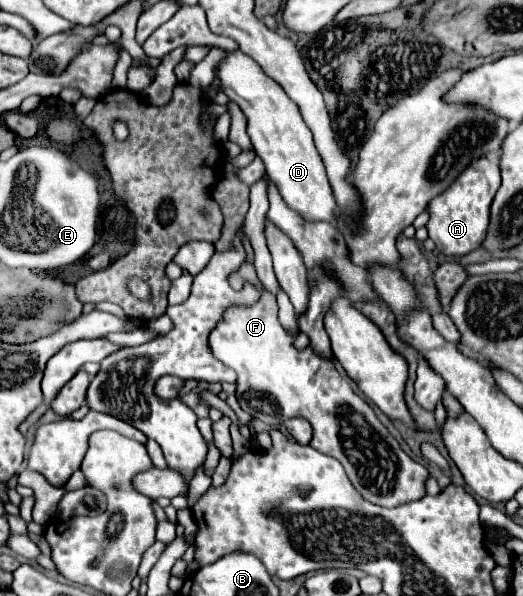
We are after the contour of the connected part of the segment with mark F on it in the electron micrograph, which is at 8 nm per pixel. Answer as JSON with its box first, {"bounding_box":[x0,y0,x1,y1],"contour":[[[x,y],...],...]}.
{"bounding_box":[209,288,427,508],"contour":[[[261,288],[259,300],[255,304],[251,306],[233,304],[231,308],[227,308],[227,312],[223,312],[223,318],[209,334],[209,346],[217,360],[221,360],[225,366],[237,372],[235,396],[247,414],[271,426],[275,426],[275,408],[277,408],[277,416],[281,418],[293,418],[293,416],[307,418],[313,426],[313,437],[309,445],[323,454],[337,458],[343,464],[349,480],[365,500],[371,500],[373,504],[387,506],[387,508],[393,508],[411,500],[419,500],[425,494],[423,482],[427,478],[427,470],[401,450],[399,442],[377,420],[377,416],[373,414],[373,408],[351,390],[345,378],[337,372],[335,364],[323,358],[321,354],[317,354],[309,346],[303,350],[295,348],[293,344],[295,338],[297,338],[297,332],[285,330],[277,318],[275,296],[271,296],[267,288]]]}

